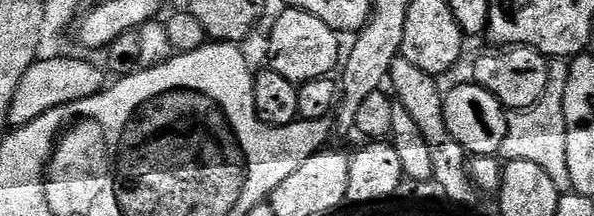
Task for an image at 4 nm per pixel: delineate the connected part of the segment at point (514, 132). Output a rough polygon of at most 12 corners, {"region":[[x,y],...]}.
{"region":[[569,59],[550,60],[540,102],[509,113],[503,161],[536,162],[572,189],[564,90]]}

